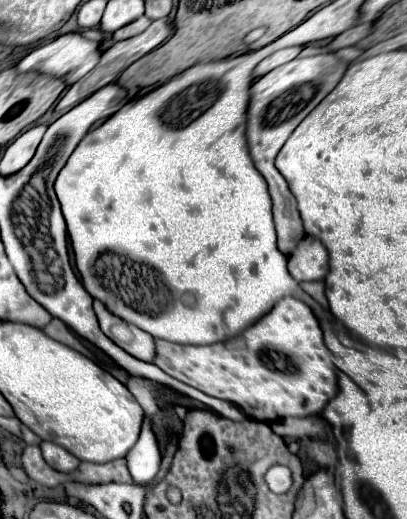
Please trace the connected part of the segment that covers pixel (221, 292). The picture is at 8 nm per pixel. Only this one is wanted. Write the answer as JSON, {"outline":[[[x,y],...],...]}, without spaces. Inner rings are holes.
{"outline":[[[278,40],[256,50],[256,52],[248,52],[242,56],[232,56],[232,58],[224,58],[224,60],[216,60],[216,62],[196,64],[196,66],[184,70],[182,74],[174,76],[166,84],[158,86],[156,90],[148,92],[146,96],[130,100],[114,116],[110,116],[102,126],[98,126],[96,130],[90,130],[82,138],[82,142],[76,146],[76,150],[72,152],[66,166],[60,170],[60,174],[56,178],[54,190],[62,204],[62,214],[66,220],[66,228],[68,228],[68,236],[72,242],[74,260],[76,260],[76,268],[80,272],[82,284],[88,284],[88,260],[96,260],[106,250],[124,252],[132,260],[140,260],[142,264],[156,266],[156,270],[164,274],[164,282],[168,284],[168,288],[172,288],[172,310],[164,310],[164,312],[160,312],[160,316],[152,316],[152,320],[144,320],[144,326],[142,326],[142,330],[152,334],[154,338],[164,338],[164,340],[176,342],[176,344],[214,344],[218,340],[224,342],[224,340],[228,340],[228,336],[242,332],[244,328],[248,328],[256,320],[260,320],[260,316],[268,314],[280,298],[300,294],[300,284],[296,280],[292,280],[292,276],[286,268],[286,256],[276,248],[276,230],[274,230],[274,222],[272,222],[272,202],[270,202],[268,186],[264,184],[264,178],[260,176],[260,172],[256,172],[256,166],[252,164],[252,158],[250,158],[248,146],[246,146],[246,134],[244,134],[252,70],[262,58],[270,56],[270,52],[274,52],[274,50],[280,50]],[[164,118],[170,118],[170,124],[166,124]]]}

